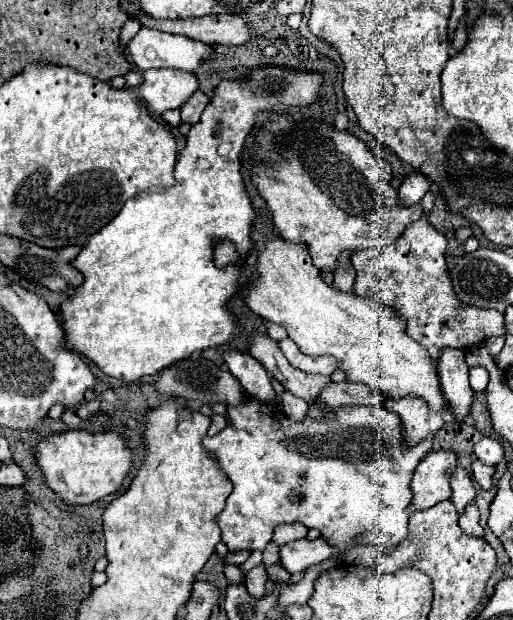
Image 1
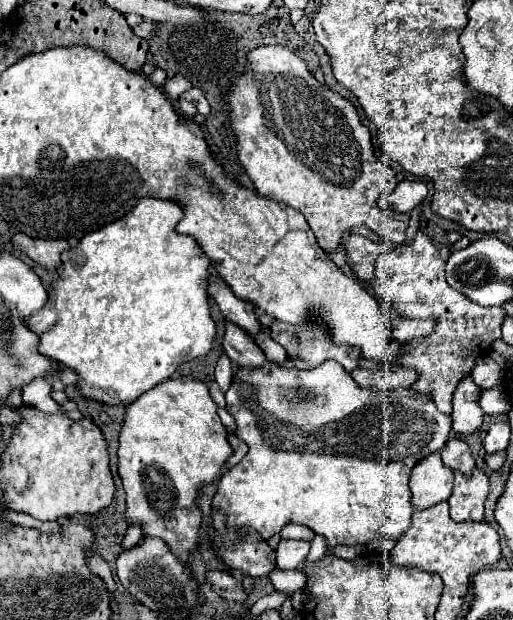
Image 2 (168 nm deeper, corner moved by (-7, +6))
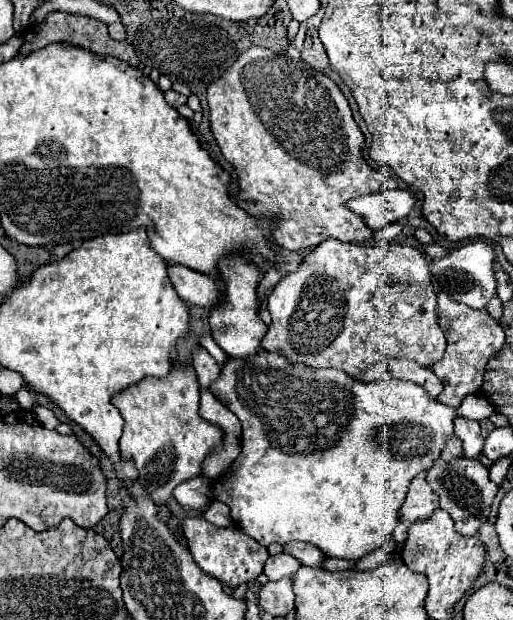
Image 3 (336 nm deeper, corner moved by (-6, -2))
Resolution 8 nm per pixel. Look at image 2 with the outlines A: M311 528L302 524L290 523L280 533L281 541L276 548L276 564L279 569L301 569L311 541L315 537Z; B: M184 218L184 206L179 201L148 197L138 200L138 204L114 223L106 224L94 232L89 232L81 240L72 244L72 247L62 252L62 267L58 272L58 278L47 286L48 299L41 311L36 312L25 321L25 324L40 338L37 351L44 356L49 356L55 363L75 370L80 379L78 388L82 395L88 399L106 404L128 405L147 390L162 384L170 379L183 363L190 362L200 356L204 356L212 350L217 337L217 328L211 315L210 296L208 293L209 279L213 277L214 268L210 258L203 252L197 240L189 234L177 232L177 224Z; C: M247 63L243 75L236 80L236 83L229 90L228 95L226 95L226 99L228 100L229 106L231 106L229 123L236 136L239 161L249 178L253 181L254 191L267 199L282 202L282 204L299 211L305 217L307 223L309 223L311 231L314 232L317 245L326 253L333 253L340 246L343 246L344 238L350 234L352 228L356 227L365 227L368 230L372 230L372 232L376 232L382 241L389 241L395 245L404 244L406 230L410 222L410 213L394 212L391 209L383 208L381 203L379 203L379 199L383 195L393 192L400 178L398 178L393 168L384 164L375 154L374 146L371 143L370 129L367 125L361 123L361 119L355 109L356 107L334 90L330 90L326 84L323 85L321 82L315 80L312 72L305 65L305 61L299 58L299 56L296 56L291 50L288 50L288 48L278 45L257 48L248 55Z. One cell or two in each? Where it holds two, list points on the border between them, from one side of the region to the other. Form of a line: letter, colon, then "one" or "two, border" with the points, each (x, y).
A: two, border (281, 539), (294, 538), (310, 541)
B: one
C: one

